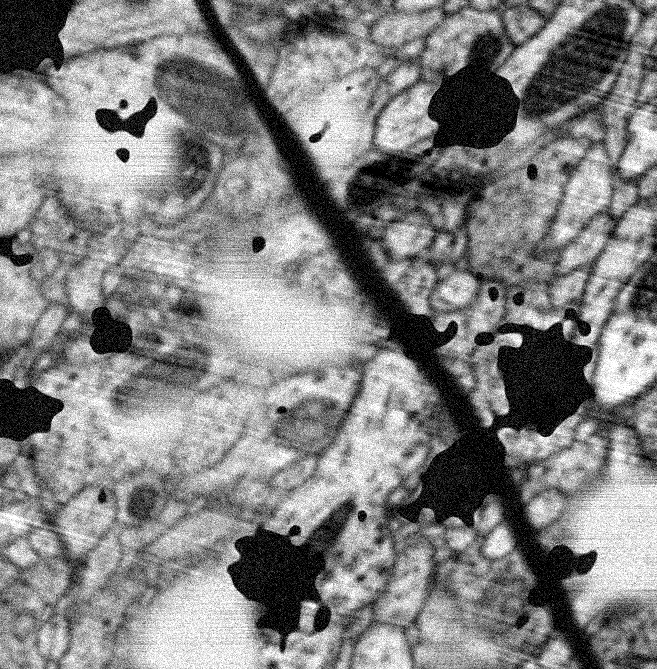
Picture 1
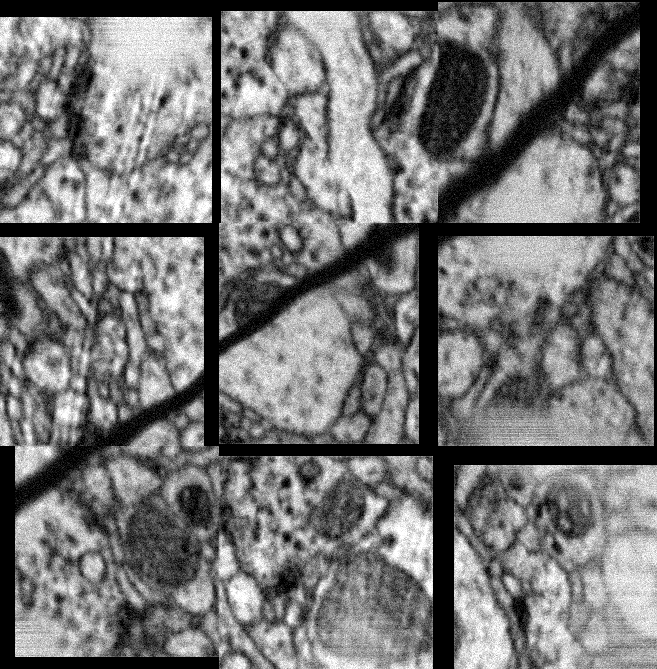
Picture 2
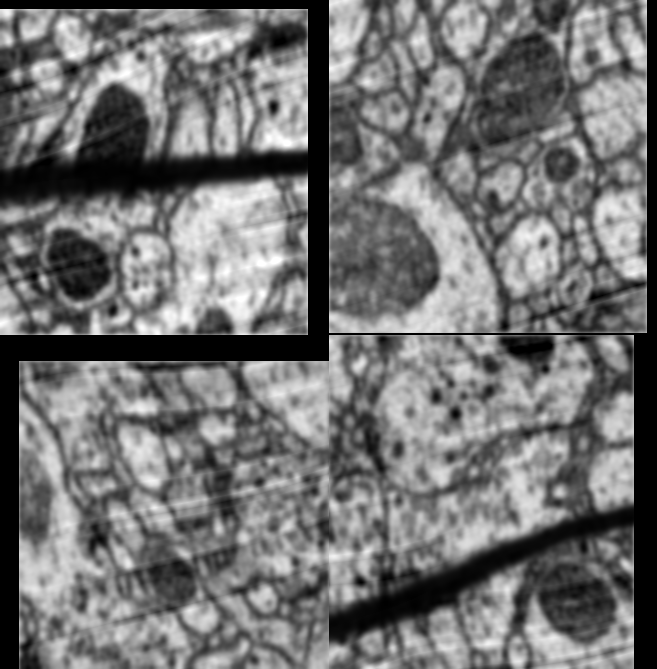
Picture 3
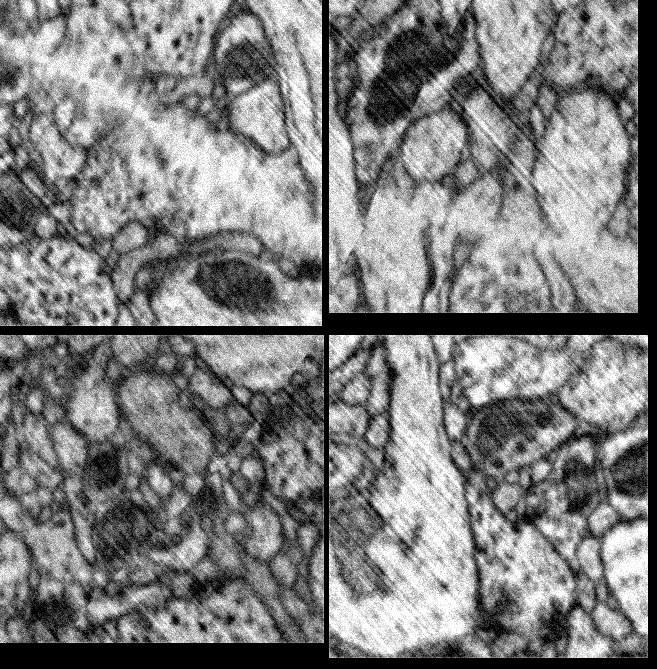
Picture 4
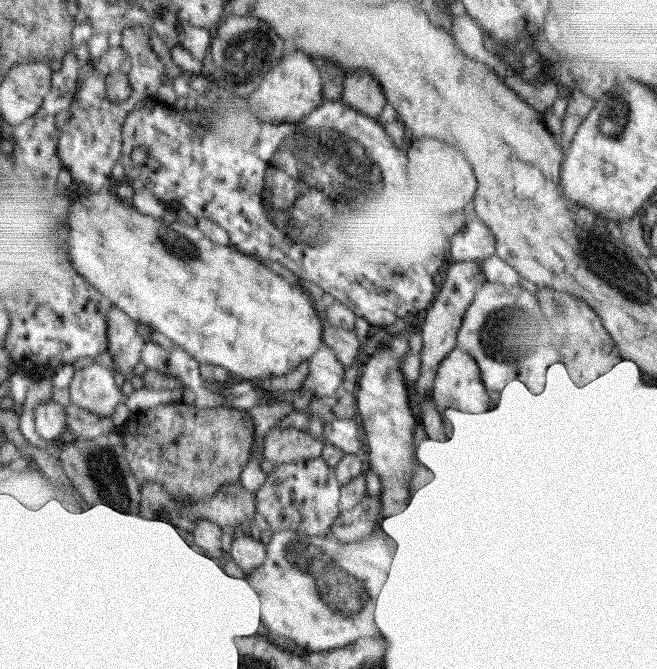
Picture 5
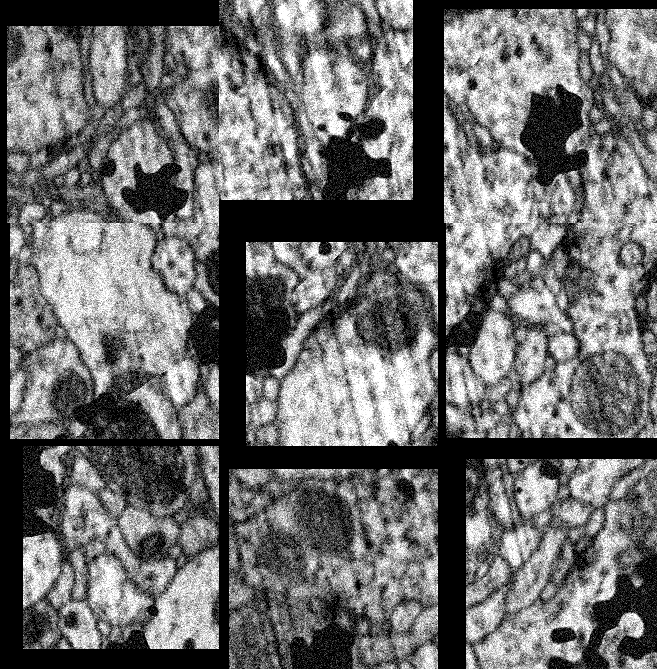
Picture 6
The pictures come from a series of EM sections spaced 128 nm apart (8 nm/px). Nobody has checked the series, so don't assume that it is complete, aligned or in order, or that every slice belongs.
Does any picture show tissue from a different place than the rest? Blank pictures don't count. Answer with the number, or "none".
1

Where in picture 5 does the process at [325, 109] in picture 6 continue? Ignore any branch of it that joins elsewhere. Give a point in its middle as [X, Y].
[291, 92]

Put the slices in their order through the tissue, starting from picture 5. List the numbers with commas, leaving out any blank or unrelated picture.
5, 4, 2, 3, 6

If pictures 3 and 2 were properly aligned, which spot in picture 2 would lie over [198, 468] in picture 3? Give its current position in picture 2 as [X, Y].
[196, 448]

